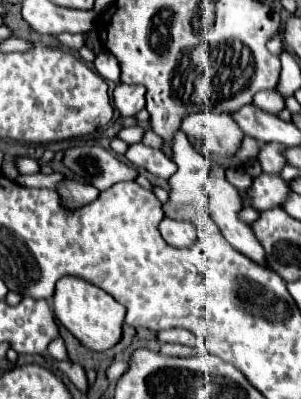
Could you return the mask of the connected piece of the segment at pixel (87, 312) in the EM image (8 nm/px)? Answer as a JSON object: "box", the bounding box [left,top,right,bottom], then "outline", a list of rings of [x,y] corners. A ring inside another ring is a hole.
{"box":[53,277,125,351],"outline":[[[63,277],[57,283],[53,295],[53,313],[57,321],[75,335],[83,347],[91,351],[107,351],[121,341],[123,335],[123,317],[125,307],[121,307],[107,291],[79,279],[79,277]]]}

